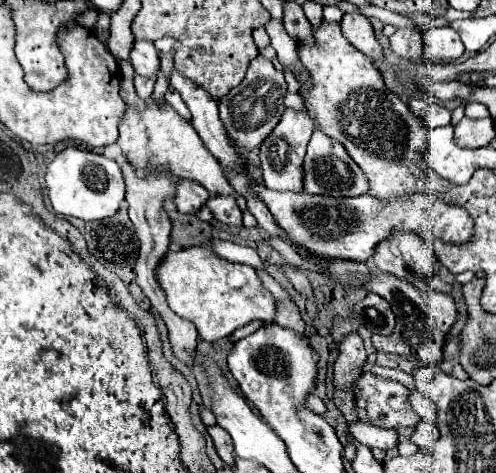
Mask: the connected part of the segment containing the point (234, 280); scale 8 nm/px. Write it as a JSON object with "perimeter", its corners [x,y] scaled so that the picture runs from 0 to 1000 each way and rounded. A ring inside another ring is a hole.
{"perimeter":[[[407,520],[335,533],[315,571],[315,592],[323,592],[323,605],[331,609],[339,647],[367,672],[391,681],[403,715],[415,723],[444,719],[516,672],[548,681],[560,655],[560,634],[532,609],[512,567],[460,554]]]}

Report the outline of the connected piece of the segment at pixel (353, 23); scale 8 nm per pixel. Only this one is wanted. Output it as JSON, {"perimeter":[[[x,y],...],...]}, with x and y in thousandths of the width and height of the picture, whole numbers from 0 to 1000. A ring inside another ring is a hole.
{"perimeter":[[[694,30],[694,38],[685,42],[685,63],[694,72],[694,80],[722,101],[730,114],[738,114],[742,123],[754,127],[770,127],[770,97],[758,80],[758,68],[746,51],[746,42],[730,30]]]}

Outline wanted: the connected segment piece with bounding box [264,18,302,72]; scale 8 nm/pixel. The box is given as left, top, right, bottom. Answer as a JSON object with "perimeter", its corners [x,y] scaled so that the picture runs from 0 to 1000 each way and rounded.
{"perimeter":[[[544,38],[532,51],[532,59],[548,85],[548,101],[556,106],[565,135],[585,152],[609,152],[609,144],[601,135],[601,114],[597,114],[597,89],[581,76],[569,47],[556,38]]]}

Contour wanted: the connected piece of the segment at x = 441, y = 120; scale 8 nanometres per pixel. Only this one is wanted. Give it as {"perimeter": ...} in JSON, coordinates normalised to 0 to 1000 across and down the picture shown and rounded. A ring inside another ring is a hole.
{"perimeter":[[[863,220],[855,241],[851,241],[851,254],[863,271],[899,266],[899,262],[907,262],[907,237],[887,220]]]}

